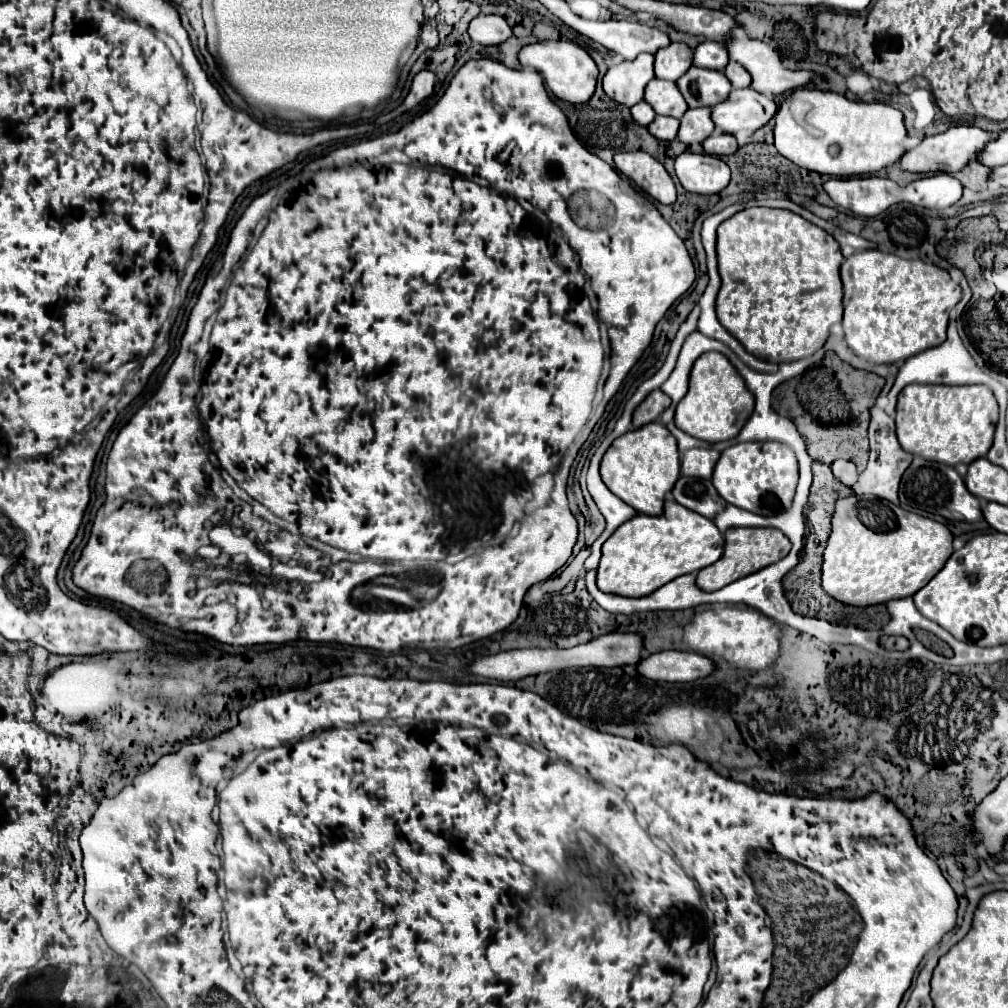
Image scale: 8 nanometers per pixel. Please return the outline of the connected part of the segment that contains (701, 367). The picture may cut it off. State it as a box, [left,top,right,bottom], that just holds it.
[676,352,754,442]

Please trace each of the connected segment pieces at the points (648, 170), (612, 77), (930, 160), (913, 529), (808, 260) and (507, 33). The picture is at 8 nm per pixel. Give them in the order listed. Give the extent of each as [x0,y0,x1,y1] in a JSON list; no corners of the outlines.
[[614,152,676,204],[604,54,654,106],[900,126,998,174],[822,496,952,606],[716,207,844,364],[468,14,512,46]]

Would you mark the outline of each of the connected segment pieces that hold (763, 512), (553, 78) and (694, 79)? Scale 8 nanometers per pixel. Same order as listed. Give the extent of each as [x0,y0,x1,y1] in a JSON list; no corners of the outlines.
[[712,442,796,516],[518,40,598,104],[676,66,732,108]]

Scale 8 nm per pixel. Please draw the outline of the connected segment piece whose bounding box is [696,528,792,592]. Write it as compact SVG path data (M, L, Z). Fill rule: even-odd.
M730 528L726 532L726 546L722 558L712 566L702 568L698 572L696 584L706 592L714 592L718 588L732 584L734 580L740 580L752 572L758 572L764 566L782 560L790 552L790 548L792 548L790 540L776 528Z

